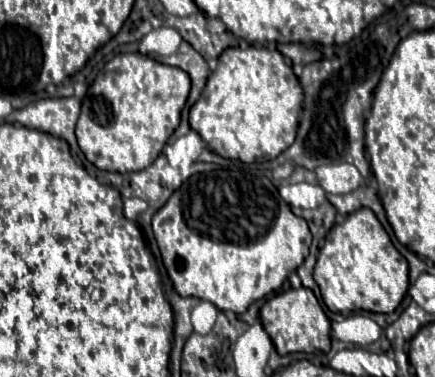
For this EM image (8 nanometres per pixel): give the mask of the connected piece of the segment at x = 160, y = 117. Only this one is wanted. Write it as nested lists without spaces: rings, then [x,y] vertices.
[[[139,52],[115,56],[103,66],[81,100],[79,148],[101,170],[125,174],[147,168],[179,126],[189,90],[191,78],[181,68],[161,64]]]

